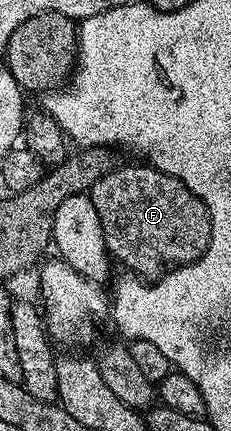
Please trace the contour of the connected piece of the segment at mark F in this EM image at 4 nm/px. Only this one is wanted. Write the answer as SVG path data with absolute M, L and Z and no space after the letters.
M116 166L105 177L97 180L89 194L93 209L97 209L97 217L101 217L107 254L116 264L124 263L128 272L144 280L154 281L166 275L173 267L184 267L201 258L203 250L209 245L211 222L205 205L181 180L161 173L156 167L139 166L143 167Z

